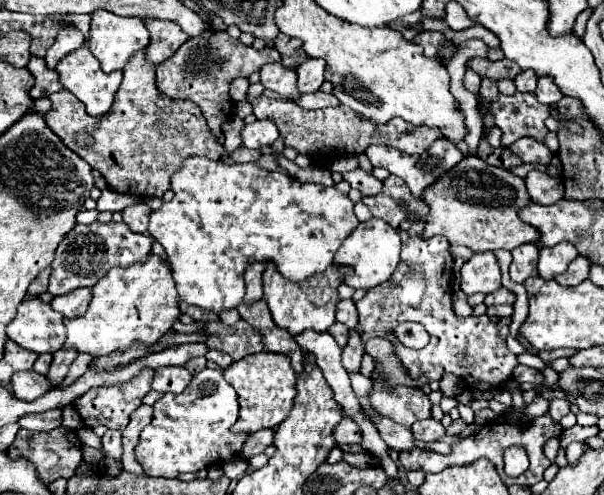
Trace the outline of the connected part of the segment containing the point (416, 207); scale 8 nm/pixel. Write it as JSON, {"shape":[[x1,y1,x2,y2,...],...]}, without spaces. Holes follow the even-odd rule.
{"shape":[[389,175,383,181,381,193,373,197,363,197,363,203,369,207,373,217,379,217,387,221,403,241,401,249,401,261,397,265,397,271,393,277,373,289,367,291,367,295,357,301,359,309,359,329,361,339,367,341,369,337,383,337,393,343,393,349,397,353,397,359,401,361,405,373,409,371,409,377,417,381,417,387,429,385,431,381,441,381,443,375,451,373,459,379,473,377,475,381,491,383,491,387,499,387,511,381,513,369,519,365,517,357,507,349,505,339,501,339,497,323,499,317,457,317,453,313,453,301,451,301,451,277,453,277,453,255,449,253,449,241,445,237,431,237,421,239,421,221,413,221,399,205,397,201,405,201,409,209,421,217,427,215,427,205,419,199,415,199,409,193,409,187,401,181,397,175],[403,321,415,321,421,323,427,333,431,335,431,341,427,347,415,351,401,345,393,329]]}

